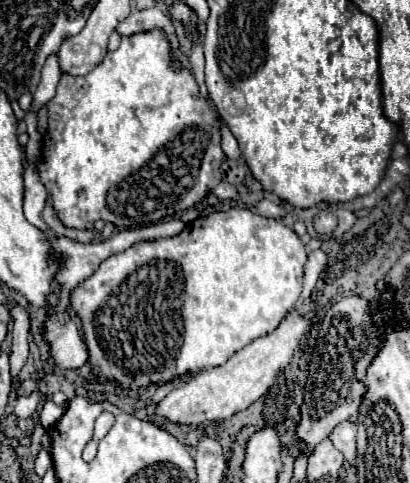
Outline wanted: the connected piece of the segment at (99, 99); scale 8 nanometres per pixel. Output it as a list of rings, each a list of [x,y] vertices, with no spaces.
[[[158,28],[148,30],[148,32],[138,32],[138,34],[132,34],[132,36],[122,36],[122,42],[120,42],[118,50],[108,52],[106,58],[86,76],[64,74],[60,78],[56,96],[46,104],[46,108],[48,108],[48,132],[46,132],[46,142],[44,142],[44,150],[42,150],[42,162],[40,162],[42,164],[42,184],[46,184],[46,190],[52,198],[52,202],[54,202],[54,208],[56,208],[60,220],[70,228],[92,228],[96,220],[112,222],[120,230],[154,224],[154,222],[164,220],[166,216],[176,216],[176,214],[196,206],[222,180],[220,164],[226,160],[226,154],[220,148],[222,120],[218,118],[218,112],[210,104],[210,100],[200,94],[198,82],[194,80],[194,74],[192,74],[190,66],[186,66],[186,64],[174,66],[172,44],[164,36],[164,32],[158,30]]]

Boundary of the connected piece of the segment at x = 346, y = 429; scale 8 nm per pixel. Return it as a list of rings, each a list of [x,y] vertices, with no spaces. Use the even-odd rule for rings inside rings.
[[[346,420],[346,422],[338,424],[338,426],[332,430],[332,434],[328,436],[328,438],[332,440],[332,444],[334,444],[338,450],[344,452],[344,458],[346,458],[350,464],[354,464],[354,460],[356,460],[356,428],[358,428],[356,422]]]

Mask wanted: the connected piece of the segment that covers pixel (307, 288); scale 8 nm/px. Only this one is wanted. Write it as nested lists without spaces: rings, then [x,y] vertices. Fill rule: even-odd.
[[[314,250],[314,252],[308,256],[306,270],[304,270],[304,290],[302,290],[300,300],[308,298],[308,296],[310,296],[310,292],[314,290],[316,280],[318,280],[320,272],[322,272],[322,270],[324,270],[324,266],[326,266],[326,258],[328,258],[328,256],[326,256],[322,250]]]

